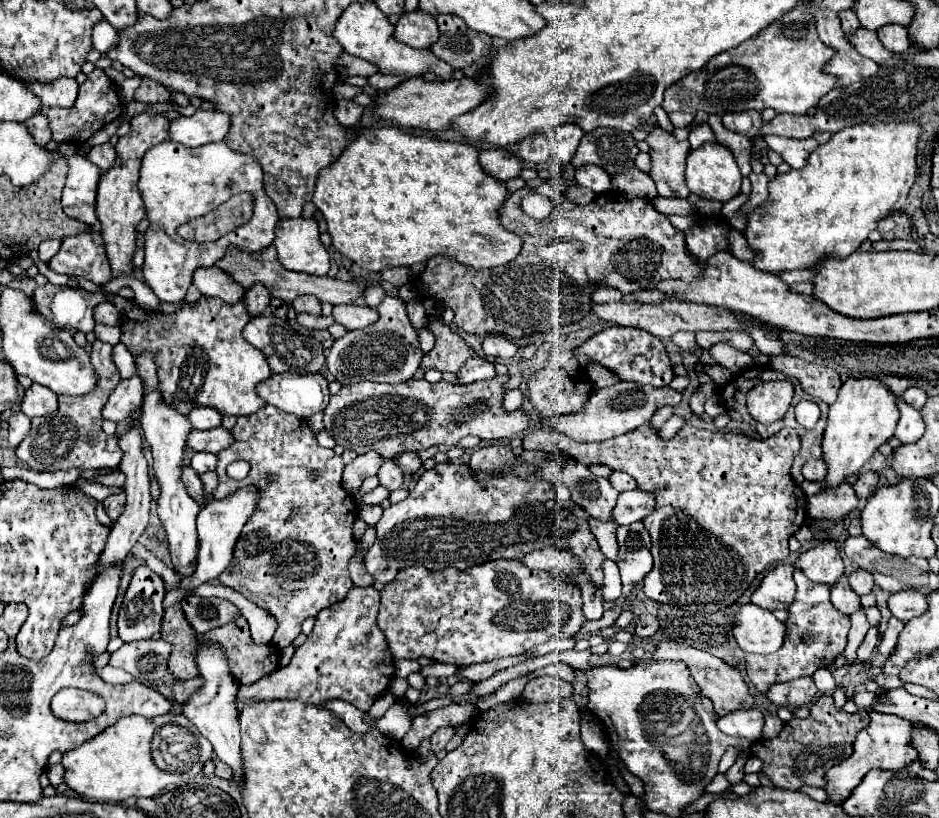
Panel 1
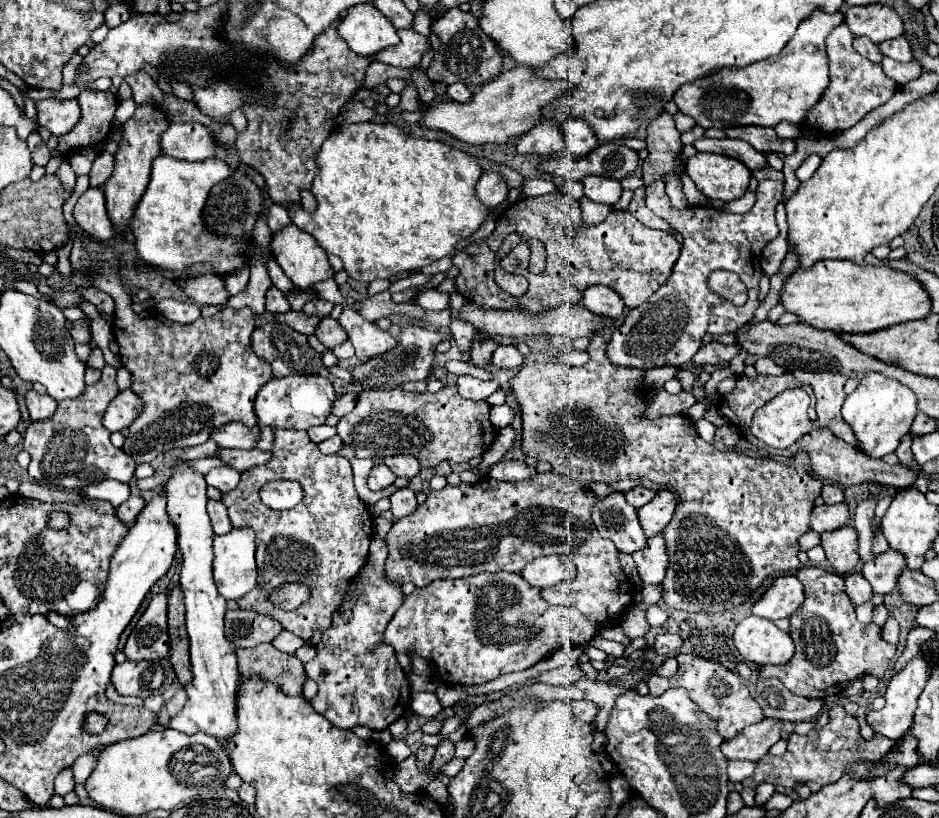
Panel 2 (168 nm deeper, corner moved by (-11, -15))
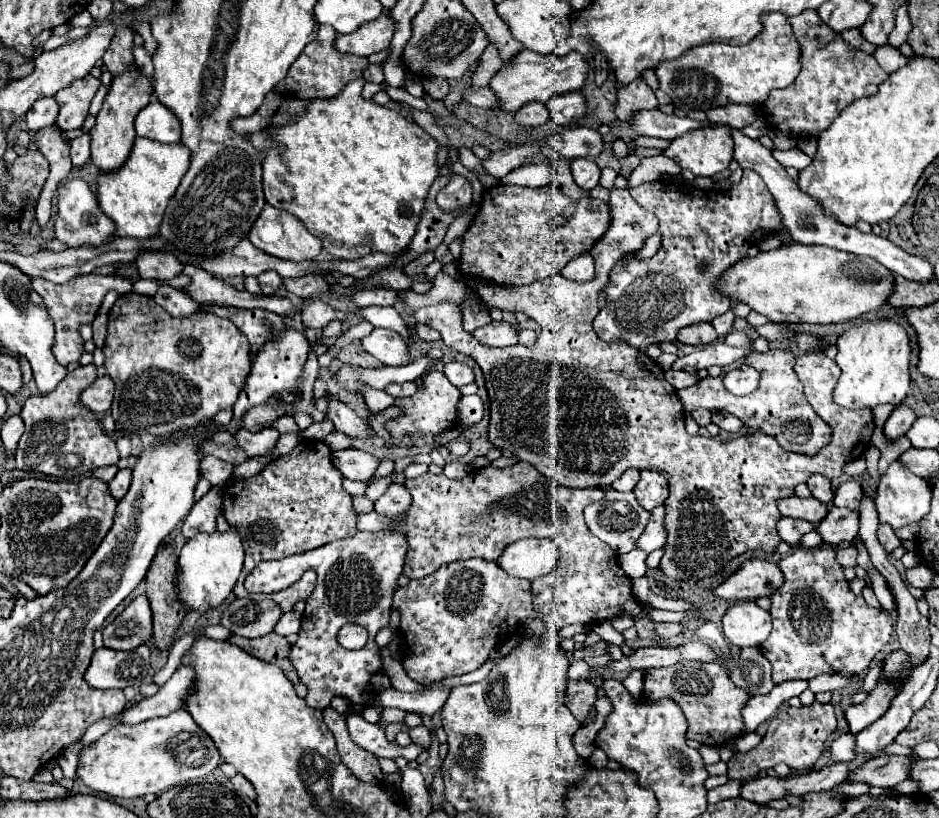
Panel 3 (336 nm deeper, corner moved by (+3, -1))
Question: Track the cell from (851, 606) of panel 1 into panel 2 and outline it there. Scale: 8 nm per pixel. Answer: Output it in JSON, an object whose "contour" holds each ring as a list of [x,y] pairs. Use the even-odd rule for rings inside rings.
{"contour":[[[858,571],[856,573],[848,573],[848,575],[844,575],[844,581],[846,581],[846,593],[850,595],[854,607],[858,607],[860,603],[872,599],[872,587],[864,579],[862,573],[858,573]]]}

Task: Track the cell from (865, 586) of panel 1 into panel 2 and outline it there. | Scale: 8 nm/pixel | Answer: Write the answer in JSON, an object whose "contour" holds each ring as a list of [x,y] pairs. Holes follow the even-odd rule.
{"contour":[[[888,549],[880,553],[874,561],[864,563],[864,577],[870,581],[874,593],[890,593],[896,587],[896,579],[906,569],[906,559],[900,551]]]}

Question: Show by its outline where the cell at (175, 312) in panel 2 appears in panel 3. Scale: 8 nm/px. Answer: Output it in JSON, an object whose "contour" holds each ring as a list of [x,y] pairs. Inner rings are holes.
{"contour":[[[170,285],[158,287],[158,291],[154,295],[154,301],[158,305],[162,305],[162,309],[166,309],[174,317],[188,317],[188,315],[200,311],[198,303],[192,297],[180,293],[178,289],[174,289]]]}

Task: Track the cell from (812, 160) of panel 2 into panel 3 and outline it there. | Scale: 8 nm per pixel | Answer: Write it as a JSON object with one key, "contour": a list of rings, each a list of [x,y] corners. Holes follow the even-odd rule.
{"contour":[[[798,147],[794,149],[786,149],[786,151],[780,151],[780,149],[774,149],[772,151],[774,159],[782,165],[782,167],[794,167],[798,171],[802,171],[804,167],[808,167],[812,163],[812,159]]]}

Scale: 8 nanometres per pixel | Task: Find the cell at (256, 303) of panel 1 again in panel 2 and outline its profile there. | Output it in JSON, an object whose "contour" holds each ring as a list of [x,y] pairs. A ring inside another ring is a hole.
{"contour":[[[276,287],[268,289],[268,293],[266,293],[266,311],[270,311],[270,313],[290,311],[290,303],[288,303],[286,295],[280,289],[276,289]]]}

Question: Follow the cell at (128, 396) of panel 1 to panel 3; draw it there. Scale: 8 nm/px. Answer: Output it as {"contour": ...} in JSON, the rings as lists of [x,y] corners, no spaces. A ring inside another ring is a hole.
{"contour":[[[108,375],[98,377],[94,381],[94,385],[90,385],[86,389],[86,393],[82,393],[82,403],[98,415],[102,415],[110,409],[112,399],[114,399],[114,381],[110,381]]]}

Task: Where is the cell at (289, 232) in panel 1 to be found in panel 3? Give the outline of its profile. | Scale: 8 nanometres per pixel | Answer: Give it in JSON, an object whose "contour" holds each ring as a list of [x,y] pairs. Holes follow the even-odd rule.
{"contour":[[[268,203],[264,205],[264,209],[262,209],[260,217],[256,219],[256,223],[252,225],[248,239],[260,251],[270,253],[272,257],[278,257],[278,259],[286,259],[286,261],[312,261],[322,251],[320,239],[316,235],[308,233],[308,229],[302,225],[302,221],[298,217],[290,215],[284,209],[276,209],[276,207],[268,205]]]}

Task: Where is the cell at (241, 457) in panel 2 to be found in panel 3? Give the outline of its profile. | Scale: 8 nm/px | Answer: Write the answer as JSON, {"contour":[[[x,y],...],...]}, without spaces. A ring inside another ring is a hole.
{"contour":[[[266,427],[256,433],[250,433],[246,429],[238,429],[238,433],[234,433],[232,437],[236,439],[238,447],[244,449],[244,453],[248,457],[256,457],[256,455],[266,455],[276,445],[280,433],[272,427]]]}

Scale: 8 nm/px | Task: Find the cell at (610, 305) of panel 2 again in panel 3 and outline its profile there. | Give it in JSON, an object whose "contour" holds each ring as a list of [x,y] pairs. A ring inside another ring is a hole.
{"contour":[[[578,255],[576,259],[572,259],[562,275],[570,281],[578,281],[578,283],[586,283],[594,279],[594,259],[590,255]]]}

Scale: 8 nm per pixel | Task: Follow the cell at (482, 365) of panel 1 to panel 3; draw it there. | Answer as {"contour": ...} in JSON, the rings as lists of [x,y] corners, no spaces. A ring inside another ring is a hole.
{"contour":[[[448,363],[444,365],[444,375],[456,387],[464,387],[474,381],[474,371],[466,363]]]}

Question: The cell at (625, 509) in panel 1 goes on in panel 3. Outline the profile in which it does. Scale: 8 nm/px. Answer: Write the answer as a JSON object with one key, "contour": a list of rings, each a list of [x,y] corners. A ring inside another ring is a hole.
{"contour":[[[642,471],[642,477],[634,487],[634,495],[646,511],[652,511],[658,505],[664,505],[668,497],[668,485],[664,485],[664,477],[658,471]]]}

